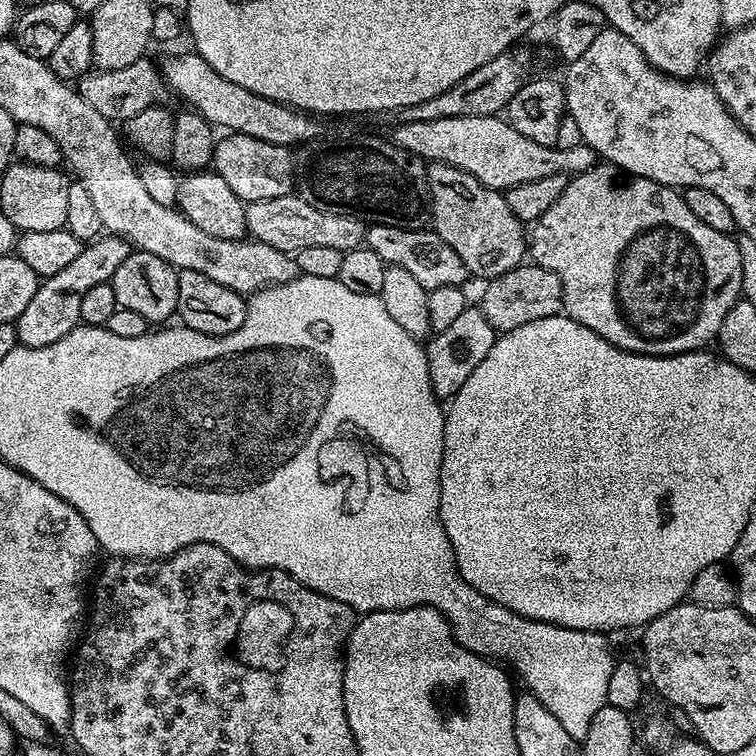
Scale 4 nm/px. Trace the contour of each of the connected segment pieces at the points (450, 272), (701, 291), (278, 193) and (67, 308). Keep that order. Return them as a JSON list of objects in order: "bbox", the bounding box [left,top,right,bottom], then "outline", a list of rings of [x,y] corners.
[{"bbox":[364,225,469,290],"outline":[[[367,225],[364,244],[387,266],[402,266],[423,288],[429,290],[438,286],[461,286],[469,279],[466,262],[458,256],[433,230],[399,228],[398,226]]]},{"bbox":[531,162,744,356],"outline":[[[597,162],[592,168],[571,177],[562,190],[558,202],[554,202],[554,206],[550,206],[546,214],[537,218],[531,228],[531,259],[546,270],[558,274],[562,282],[563,311],[566,315],[574,322],[594,330],[594,334],[606,338],[606,342],[610,342],[615,348],[621,348],[627,352],[637,352],[643,356],[673,356],[683,352],[698,352],[707,349],[708,343],[716,340],[718,330],[722,326],[722,318],[726,318],[730,306],[734,306],[734,302],[741,299],[744,290],[740,246],[729,233],[719,232],[711,226],[706,226],[706,222],[701,222],[696,215],[691,213],[684,202],[683,195],[677,189],[667,188],[666,185],[654,182],[650,178],[629,176],[615,164]]]},{"bbox":[211,134,296,202],"outline":[[[224,134],[216,141],[211,167],[224,179],[226,186],[245,202],[262,198],[282,198],[293,195],[296,187],[296,162],[293,153],[282,146],[250,138],[246,134]]]},{"bbox":[15,234,129,348],"outline":[[[111,234],[101,235],[85,243],[74,262],[67,264],[63,270],[58,270],[58,274],[50,274],[41,279],[34,298],[15,320],[17,341],[25,348],[37,348],[50,346],[50,342],[58,342],[58,338],[66,338],[66,334],[70,334],[70,330],[74,330],[81,323],[82,297],[86,290],[109,283],[114,270],[118,270],[118,266],[126,262],[129,251],[127,240]]]}]

